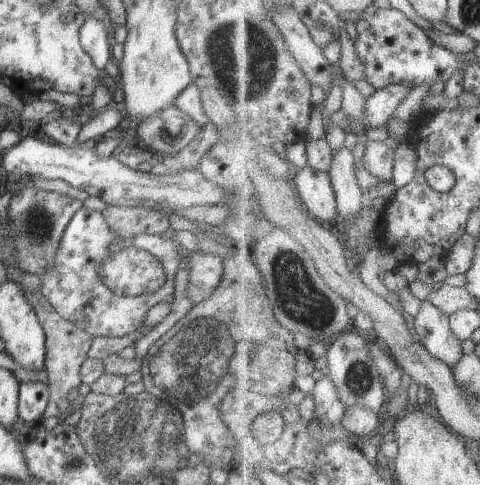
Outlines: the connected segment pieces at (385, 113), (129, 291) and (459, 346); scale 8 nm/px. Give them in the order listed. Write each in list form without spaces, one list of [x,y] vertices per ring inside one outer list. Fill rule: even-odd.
[[[393,84],[386,89],[378,89],[368,100],[365,123],[367,128],[386,127],[414,88],[414,84]]]
[[[126,248],[104,260],[98,278],[120,296],[134,297],[156,293],[166,281],[166,274],[152,254],[138,248]]]
[[[430,298],[424,300],[422,312],[415,317],[414,328],[421,342],[440,360],[448,362],[453,369],[464,358],[464,340],[454,332],[451,316],[435,306]]]

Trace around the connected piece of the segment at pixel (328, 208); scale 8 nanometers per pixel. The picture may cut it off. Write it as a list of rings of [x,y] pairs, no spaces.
[[[308,166],[300,169],[293,184],[312,216],[322,223],[339,222],[339,199],[329,172],[319,172]]]

